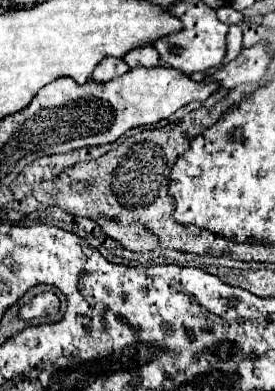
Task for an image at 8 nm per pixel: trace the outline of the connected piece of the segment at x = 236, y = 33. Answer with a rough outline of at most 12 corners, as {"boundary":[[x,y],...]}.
{"boundary":[[231,25],[227,35],[227,57],[225,63],[241,53],[239,25]]}

